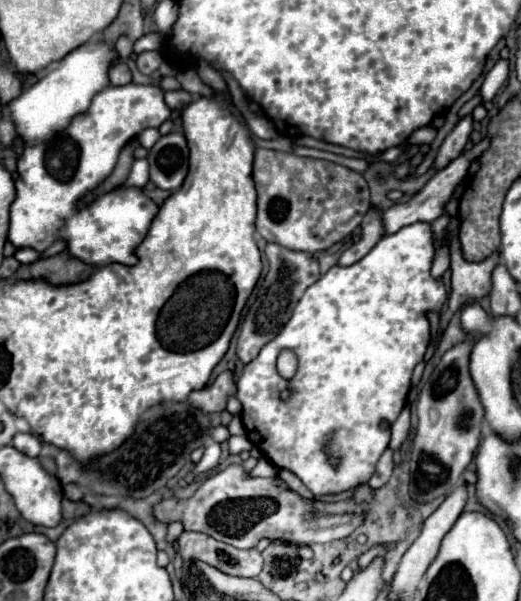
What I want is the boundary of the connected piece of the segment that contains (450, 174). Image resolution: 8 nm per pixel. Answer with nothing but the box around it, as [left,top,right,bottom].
[381,136,491,234]

